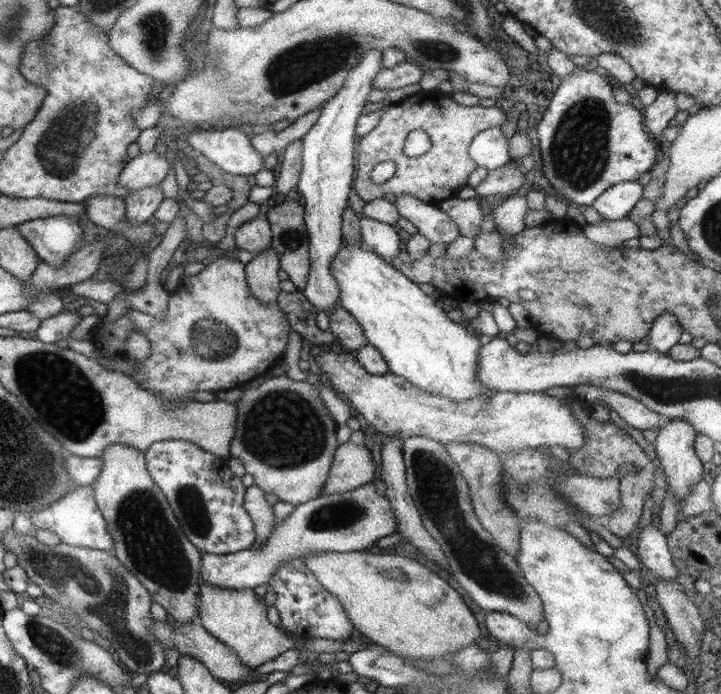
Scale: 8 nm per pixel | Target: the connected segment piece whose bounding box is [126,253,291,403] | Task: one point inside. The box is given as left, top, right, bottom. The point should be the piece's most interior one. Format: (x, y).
(215, 336)

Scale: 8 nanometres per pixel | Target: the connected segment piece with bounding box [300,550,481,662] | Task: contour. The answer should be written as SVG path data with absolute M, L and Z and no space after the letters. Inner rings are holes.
M393 550L388 554L366 554L365 552L316 552L300 557L306 568L316 575L317 581L334 595L347 612L347 617L360 636L368 638L374 645L388 649L393 654L412 660L434 660L446 658L457 650L475 644L481 636L478 621L462 597L448 581L441 579L412 558L398 556Z

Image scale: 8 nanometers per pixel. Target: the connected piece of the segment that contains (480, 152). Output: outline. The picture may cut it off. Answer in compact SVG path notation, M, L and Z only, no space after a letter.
M492 127L477 134L470 145L469 155L477 166L489 171L502 168L512 160L509 139L501 127Z

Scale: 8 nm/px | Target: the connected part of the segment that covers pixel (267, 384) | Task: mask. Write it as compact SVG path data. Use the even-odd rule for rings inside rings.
M288 375L280 376L269 376L267 379L262 382L258 387L253 387L251 389L245 389L242 392L242 396L237 399L235 402L235 407L237 408L237 417L236 417L236 432L234 438L230 444L230 457L234 457L242 462L244 465L245 474L251 474L254 478L254 485L258 486L264 493L275 494L279 501L288 503L288 504L302 504L310 501L314 498L320 497L320 492L326 484L328 471L330 466L334 461L334 456L336 455L336 450L339 448L340 443L337 442L337 428L338 425L332 418L329 410L324 405L322 399L320 398L320 393L314 385L305 381L294 381Z

